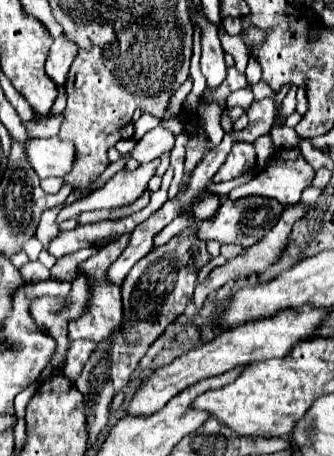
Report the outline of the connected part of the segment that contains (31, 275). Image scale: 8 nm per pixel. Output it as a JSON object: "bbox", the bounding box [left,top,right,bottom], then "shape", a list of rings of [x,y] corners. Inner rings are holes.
{"bbox":[21,262,49,282],"shape":[[[29,262],[27,266],[23,266],[21,274],[23,274],[25,282],[35,282],[35,280],[49,278],[49,270],[45,266],[41,266],[39,262]]]}

